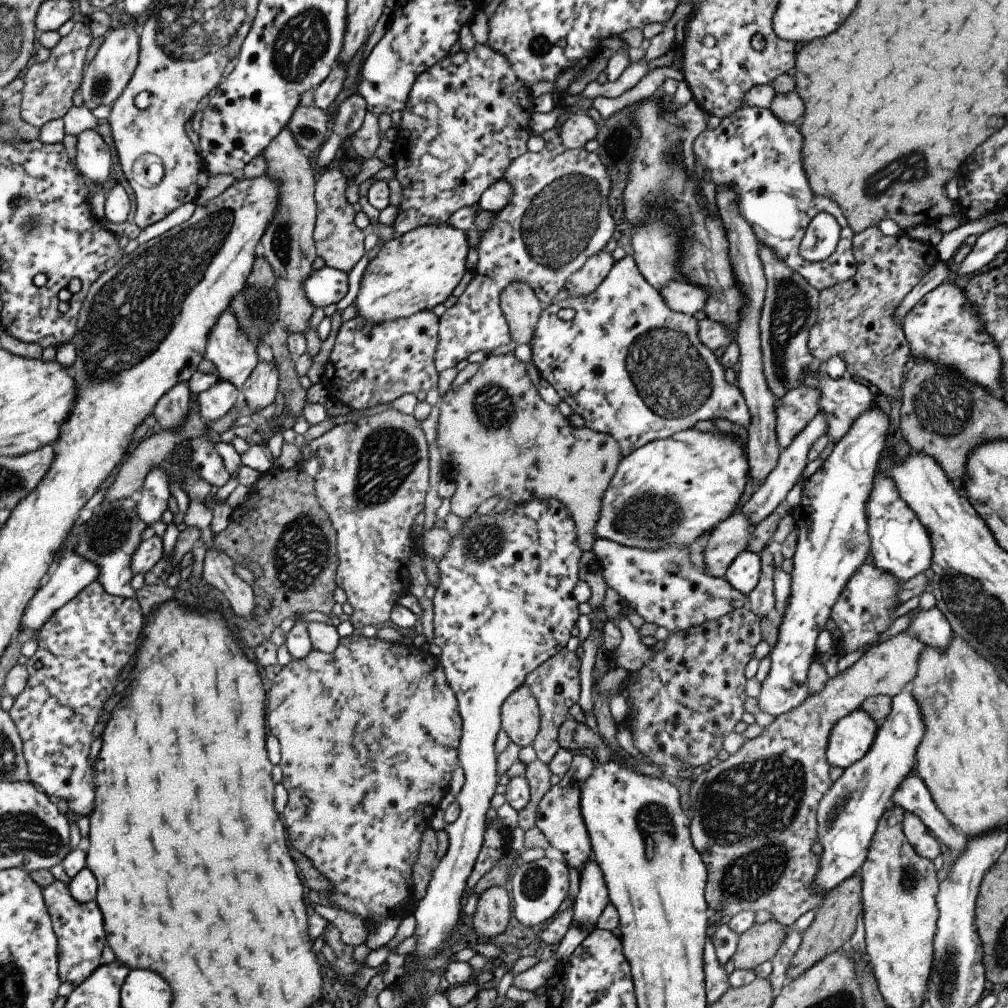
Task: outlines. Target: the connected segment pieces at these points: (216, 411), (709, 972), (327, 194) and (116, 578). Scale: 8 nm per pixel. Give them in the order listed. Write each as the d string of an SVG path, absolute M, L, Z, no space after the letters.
M219 380L196 396L198 411L203 420L221 418L237 402L238 389L233 382Z
M706 940L702 952L706 1006L713 1004L730 986L728 975L719 966L712 942Z
M329 169L319 177L314 186L317 214L312 230L316 256L320 256L324 260L325 267L333 267L346 273L363 256L365 235L363 230L353 224L355 213L344 195L347 185L347 178L337 169Z
M127 497L96 505L91 511L91 517L82 526L84 529L76 538L78 542L74 544L73 552L96 566L96 581L110 595L135 597L129 583L133 575L130 560L142 540L142 533L148 528L138 517L135 498Z

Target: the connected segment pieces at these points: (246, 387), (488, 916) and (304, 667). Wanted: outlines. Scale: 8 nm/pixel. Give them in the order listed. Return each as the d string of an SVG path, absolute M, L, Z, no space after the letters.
M257 361L255 368L239 389L249 410L259 410L274 402L278 392L278 370L274 361Z
M503 887L486 888L478 896L475 911L472 914L472 928L478 936L488 939L504 932L510 926L510 906L509 894Z
M358 637L343 639L330 653L315 649L300 659L291 659L282 667L276 667L270 673L271 686L266 691L265 729L280 744L279 766L282 770L280 783L288 799L283 807L283 824L289 830L289 844L304 854L311 864L330 884L328 906L345 910L349 914L360 916L366 932L377 926L382 920L404 918L413 912L416 902L412 866L418 855L422 832L430 826L431 819L439 810L437 804L448 792L448 784L453 770L458 765L458 742L461 734L461 717L458 713L455 695L447 684L439 659L427 650L420 650L413 645L389 643L378 637Z

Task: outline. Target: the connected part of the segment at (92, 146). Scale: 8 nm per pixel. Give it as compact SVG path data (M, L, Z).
M96 129L81 131L76 138L77 172L84 178L101 184L111 168L111 154Z

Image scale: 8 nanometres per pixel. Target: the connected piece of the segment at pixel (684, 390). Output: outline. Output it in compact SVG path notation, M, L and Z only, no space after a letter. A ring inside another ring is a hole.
M631 255L613 263L601 284L588 294L559 300L539 313L529 348L532 363L549 386L566 402L572 413L584 420L584 426L608 434L625 456L640 446L666 439L676 432L691 429L698 420L721 416L744 432L749 413L736 385L723 379L718 359L700 340L696 320L691 315L673 312L639 272ZM571 308L574 316L565 321L557 318L557 310Z

